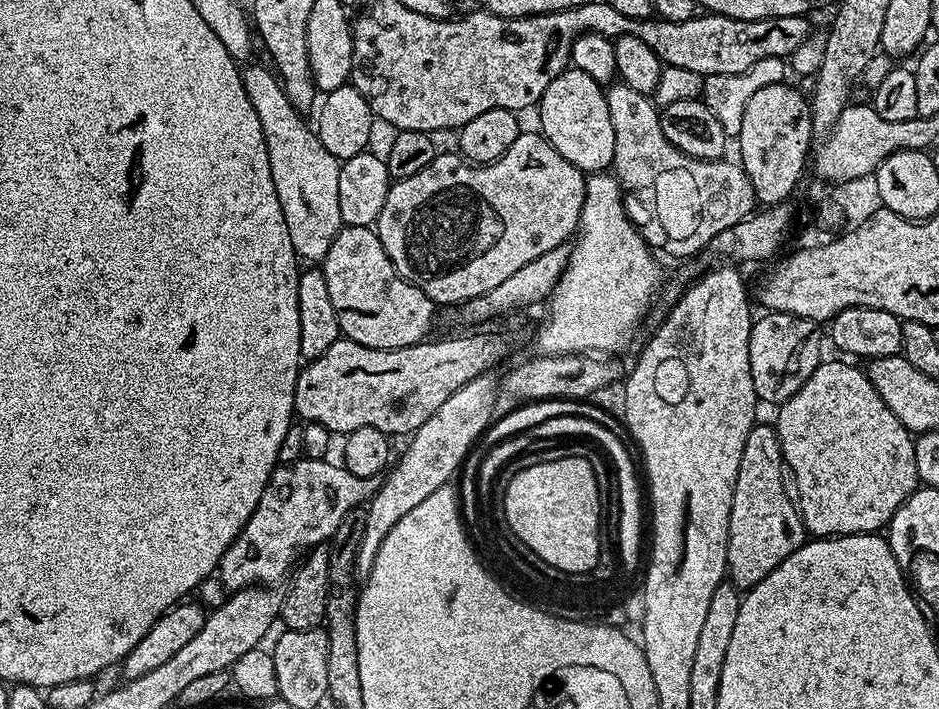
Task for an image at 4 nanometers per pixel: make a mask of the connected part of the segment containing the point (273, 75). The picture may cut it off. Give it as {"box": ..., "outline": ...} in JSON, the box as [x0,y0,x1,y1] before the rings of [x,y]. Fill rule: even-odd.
{"box":[242,63,341,258],"outline":[[[249,63],[243,69],[242,75],[244,85],[246,86],[246,94],[250,98],[250,106],[254,106],[254,110],[258,113],[258,122],[262,122],[262,134],[266,138],[266,150],[270,154],[270,174],[274,174],[274,190],[278,190],[278,202],[282,202],[282,218],[286,218],[286,230],[290,230],[290,242],[294,246],[297,257],[316,256],[322,258],[330,250],[330,244],[334,242],[334,238],[341,230],[340,215],[338,214],[338,174],[340,173],[341,161],[334,158],[334,154],[330,154],[330,150],[326,150],[326,146],[322,146],[320,137],[316,135],[311,127],[304,125],[305,117],[292,105],[290,98],[286,94],[284,85],[281,84],[277,73],[271,67],[263,68],[260,64]]]}

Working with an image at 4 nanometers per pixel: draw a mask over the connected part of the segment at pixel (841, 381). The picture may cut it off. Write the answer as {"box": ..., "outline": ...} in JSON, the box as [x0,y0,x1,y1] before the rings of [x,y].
{"box":[774,359,921,537],"outline":[[[825,359],[806,378],[805,384],[779,405],[774,427],[804,527],[813,537],[856,536],[860,532],[879,533],[887,529],[894,514],[921,483],[916,465],[916,442],[898,418],[882,402],[867,371],[855,368],[847,359]]]}

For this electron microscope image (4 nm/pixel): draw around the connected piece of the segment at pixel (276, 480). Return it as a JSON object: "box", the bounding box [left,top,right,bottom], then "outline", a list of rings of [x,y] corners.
{"box":[218,458,380,590],"outline":[[[301,458],[293,464],[280,464],[270,474],[266,490],[262,490],[262,498],[258,498],[258,506],[254,506],[254,514],[250,514],[246,526],[242,526],[238,538],[234,538],[234,542],[220,560],[218,577],[220,576],[221,582],[228,587],[228,590],[279,585],[279,580],[284,575],[285,579],[301,559],[300,548],[311,550],[331,540],[334,530],[338,530],[338,522],[342,522],[347,512],[357,511],[379,490],[380,476],[358,478],[339,463],[331,464],[330,461],[328,458],[323,460]]]}

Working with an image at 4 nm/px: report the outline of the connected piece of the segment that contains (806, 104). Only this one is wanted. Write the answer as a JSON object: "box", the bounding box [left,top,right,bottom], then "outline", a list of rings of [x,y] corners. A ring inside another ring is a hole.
{"box":[738,84,814,206],"outline":[[[789,84],[762,87],[747,102],[742,114],[738,163],[754,186],[757,201],[764,206],[783,204],[789,199],[804,172],[804,159],[807,156],[809,159],[814,144],[809,97]]]}

